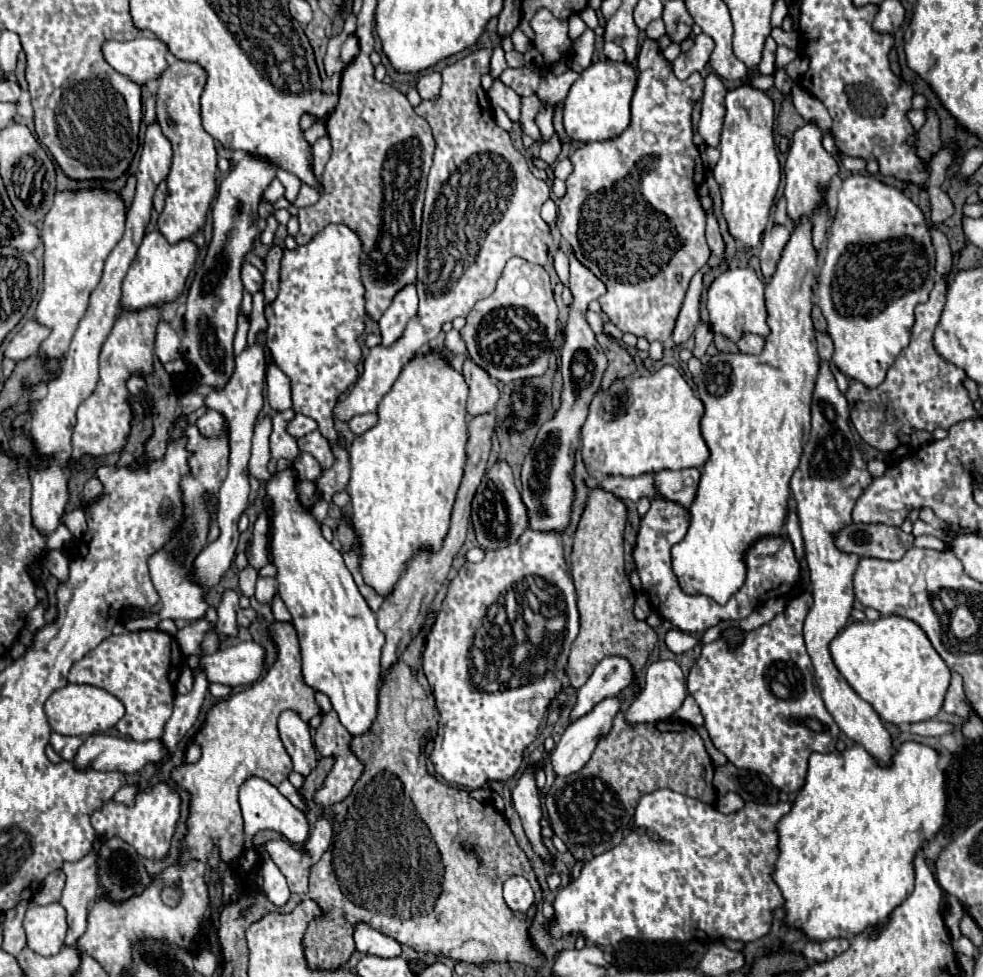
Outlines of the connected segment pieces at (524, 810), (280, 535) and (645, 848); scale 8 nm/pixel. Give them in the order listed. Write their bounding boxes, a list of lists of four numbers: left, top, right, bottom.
[[513,765,549,859],[267,469,385,737],[543,791,791,947]]

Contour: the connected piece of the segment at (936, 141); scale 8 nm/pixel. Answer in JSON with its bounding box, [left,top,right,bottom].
[917,107,941,159]

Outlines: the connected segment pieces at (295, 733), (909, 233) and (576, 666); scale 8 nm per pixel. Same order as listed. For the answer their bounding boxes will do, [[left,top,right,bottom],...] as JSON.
[[279,711,317,777],[815,175,935,387],[567,489,657,687]]

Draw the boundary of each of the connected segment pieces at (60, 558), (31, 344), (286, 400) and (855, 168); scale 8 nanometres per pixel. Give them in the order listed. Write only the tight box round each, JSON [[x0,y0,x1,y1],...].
[[43,551,69,582],[5,319,51,361],[267,359,291,411],[841,153,866,173]]

